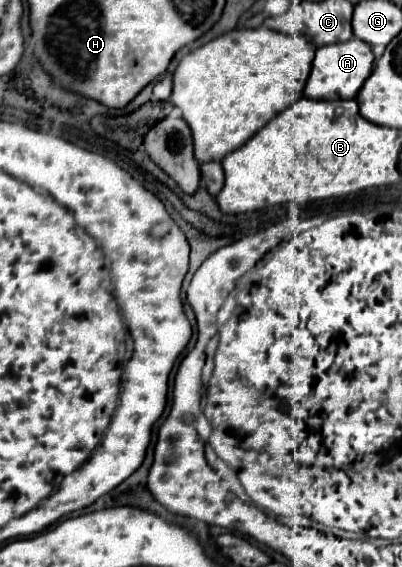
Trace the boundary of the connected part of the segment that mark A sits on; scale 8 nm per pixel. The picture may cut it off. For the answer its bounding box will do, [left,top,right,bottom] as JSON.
[304,39,374,101]

